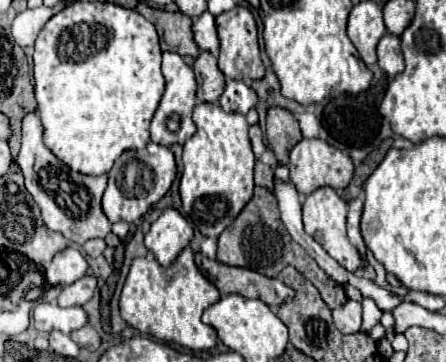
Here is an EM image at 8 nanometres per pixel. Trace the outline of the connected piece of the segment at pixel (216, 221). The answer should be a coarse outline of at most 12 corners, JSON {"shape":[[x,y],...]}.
{"shape":[[197,103],[183,211],[219,237],[253,195],[241,113]]}

